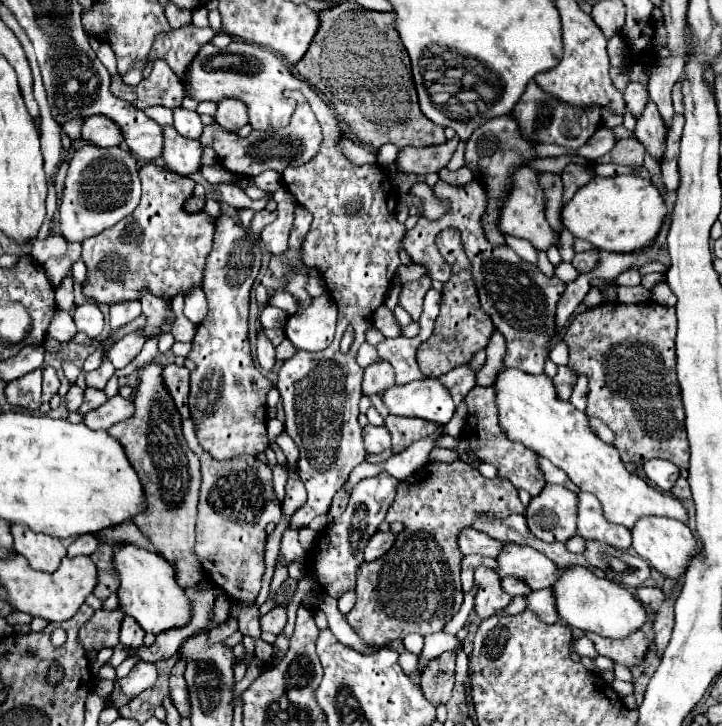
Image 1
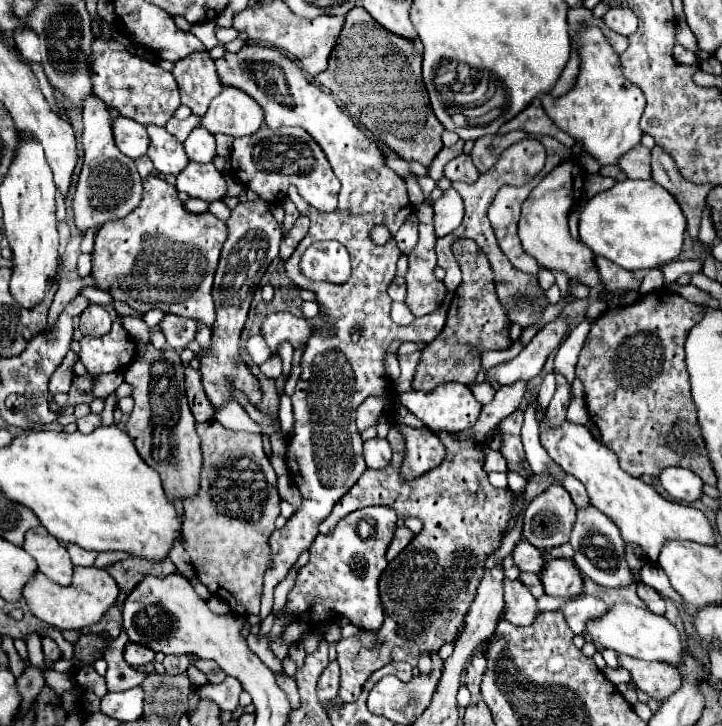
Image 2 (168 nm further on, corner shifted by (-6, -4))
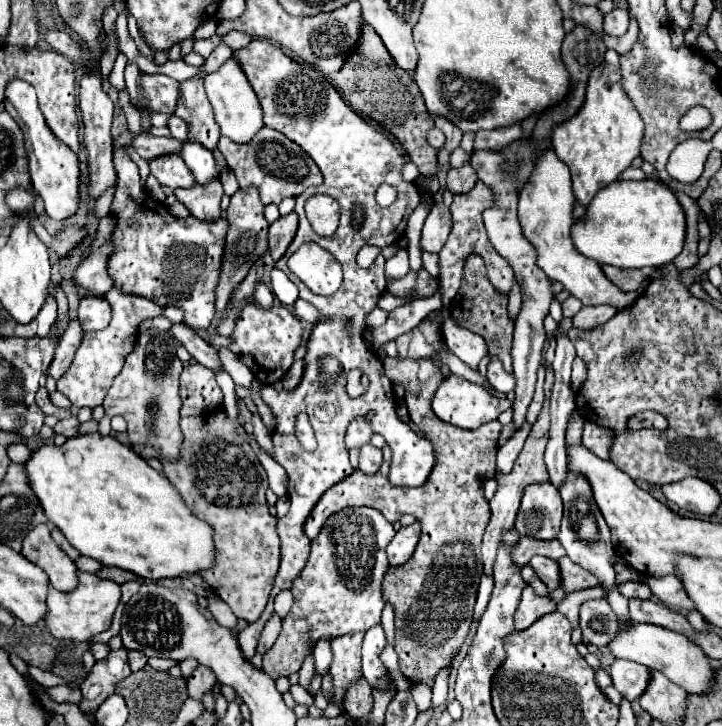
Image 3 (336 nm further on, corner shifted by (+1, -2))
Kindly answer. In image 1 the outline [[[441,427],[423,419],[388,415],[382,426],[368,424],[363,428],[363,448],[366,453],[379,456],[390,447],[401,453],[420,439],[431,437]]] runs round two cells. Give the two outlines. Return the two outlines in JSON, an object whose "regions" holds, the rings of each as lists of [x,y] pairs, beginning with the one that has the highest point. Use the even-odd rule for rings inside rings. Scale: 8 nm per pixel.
{"regions":[[[[393,415],[385,417],[383,425],[391,433],[391,448],[395,453],[401,453],[420,439],[431,437],[431,434],[438,432],[442,427],[423,419]]],[[[371,424],[363,428],[363,448],[366,453],[373,453],[381,456],[385,449],[392,446],[391,433],[388,428],[382,426],[374,426]]]]}

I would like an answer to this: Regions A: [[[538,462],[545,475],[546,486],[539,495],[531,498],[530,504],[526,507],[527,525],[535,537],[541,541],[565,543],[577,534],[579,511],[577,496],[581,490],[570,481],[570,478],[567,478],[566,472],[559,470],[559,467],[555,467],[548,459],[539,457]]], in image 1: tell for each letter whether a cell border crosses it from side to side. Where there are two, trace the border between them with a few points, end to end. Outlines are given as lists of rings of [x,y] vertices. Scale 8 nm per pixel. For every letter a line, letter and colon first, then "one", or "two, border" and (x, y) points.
A: two, border (546, 484), (555, 483), (561, 485), (577, 495)

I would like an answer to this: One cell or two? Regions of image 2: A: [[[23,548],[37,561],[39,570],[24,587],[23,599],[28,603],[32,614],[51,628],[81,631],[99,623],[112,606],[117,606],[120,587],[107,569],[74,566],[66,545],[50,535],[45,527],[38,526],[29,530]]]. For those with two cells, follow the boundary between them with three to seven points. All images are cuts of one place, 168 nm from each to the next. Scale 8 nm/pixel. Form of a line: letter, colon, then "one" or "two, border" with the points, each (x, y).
A: two, border (74, 566), (72, 569), (72, 583), (66, 586), (52, 580), (41, 571), (39, 572)

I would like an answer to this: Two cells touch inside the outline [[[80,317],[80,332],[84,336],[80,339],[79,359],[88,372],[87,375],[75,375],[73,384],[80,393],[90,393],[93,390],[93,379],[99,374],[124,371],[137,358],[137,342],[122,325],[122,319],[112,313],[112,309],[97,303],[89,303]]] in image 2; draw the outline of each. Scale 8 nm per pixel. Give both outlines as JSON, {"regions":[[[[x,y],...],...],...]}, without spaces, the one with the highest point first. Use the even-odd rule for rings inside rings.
{"regions":[[[[89,303],[79,316],[79,330],[83,336],[102,337],[112,329],[114,313],[109,307]]],[[[114,315],[112,329],[107,335],[80,339],[79,359],[88,372],[73,378],[73,384],[80,393],[90,393],[93,379],[99,374],[123,372],[136,360],[138,343],[122,324],[122,319]]]]}

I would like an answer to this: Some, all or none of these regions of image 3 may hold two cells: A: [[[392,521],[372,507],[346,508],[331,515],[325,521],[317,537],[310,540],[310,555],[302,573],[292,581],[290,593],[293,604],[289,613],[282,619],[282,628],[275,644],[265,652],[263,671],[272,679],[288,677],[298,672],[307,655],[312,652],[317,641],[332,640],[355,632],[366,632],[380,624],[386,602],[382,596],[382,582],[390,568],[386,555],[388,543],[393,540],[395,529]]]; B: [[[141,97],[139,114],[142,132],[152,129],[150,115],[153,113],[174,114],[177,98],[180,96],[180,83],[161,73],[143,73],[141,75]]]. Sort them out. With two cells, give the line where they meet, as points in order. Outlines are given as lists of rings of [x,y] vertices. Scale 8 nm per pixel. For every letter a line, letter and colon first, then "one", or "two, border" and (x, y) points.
A: one
B: one

